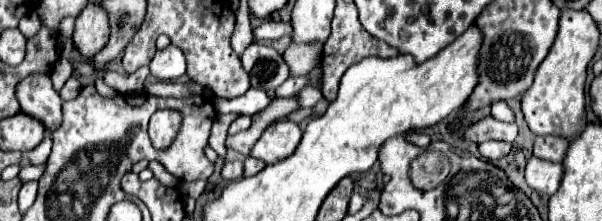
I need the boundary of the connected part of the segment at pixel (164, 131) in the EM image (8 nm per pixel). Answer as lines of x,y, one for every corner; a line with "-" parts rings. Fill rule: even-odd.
158,110
148,124
148,134
154,148
168,148
178,132
182,116
176,110

